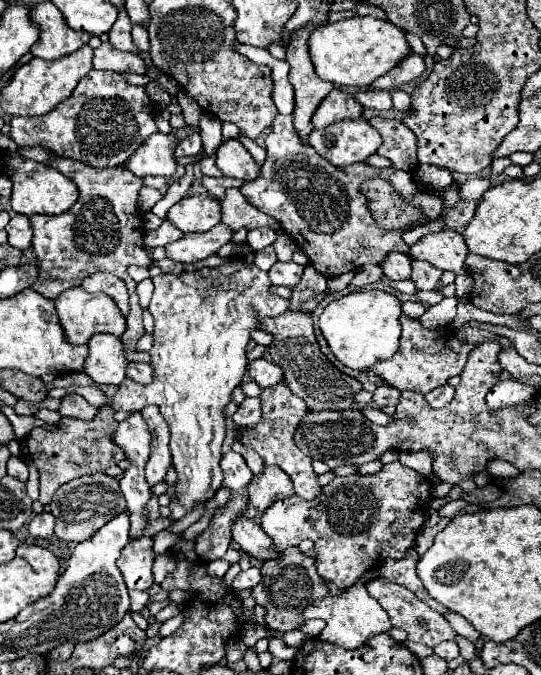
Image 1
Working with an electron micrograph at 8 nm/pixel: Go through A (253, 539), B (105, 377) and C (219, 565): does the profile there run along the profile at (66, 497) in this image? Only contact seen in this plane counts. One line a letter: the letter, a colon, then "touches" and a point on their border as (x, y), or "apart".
A: apart
B: apart
C: apart

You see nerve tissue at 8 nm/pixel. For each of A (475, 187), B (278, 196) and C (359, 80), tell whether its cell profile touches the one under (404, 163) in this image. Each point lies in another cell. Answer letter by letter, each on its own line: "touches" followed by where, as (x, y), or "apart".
A: apart
B: touches (401, 170)
C: apart

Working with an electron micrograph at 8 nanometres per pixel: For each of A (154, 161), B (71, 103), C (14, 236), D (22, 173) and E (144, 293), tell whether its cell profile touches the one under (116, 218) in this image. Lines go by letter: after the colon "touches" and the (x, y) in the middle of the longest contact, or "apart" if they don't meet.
A: touches (131, 173)
B: touches (69, 157)
C: touches (31, 230)
D: touches (61, 174)
E: touches (138, 298)

